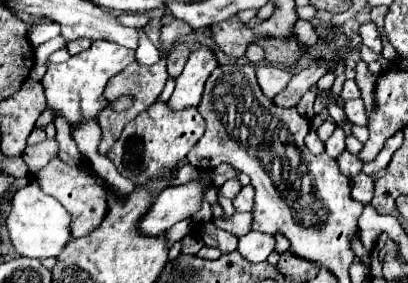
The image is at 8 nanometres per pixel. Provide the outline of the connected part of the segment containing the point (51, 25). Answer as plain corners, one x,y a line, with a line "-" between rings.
40,22
40,24
32,26
32,28
28,28
28,32
26,32
28,42
32,44
34,50
36,50
40,44
52,40
52,38
58,36
58,34
60,34
60,26
58,26
56,22

